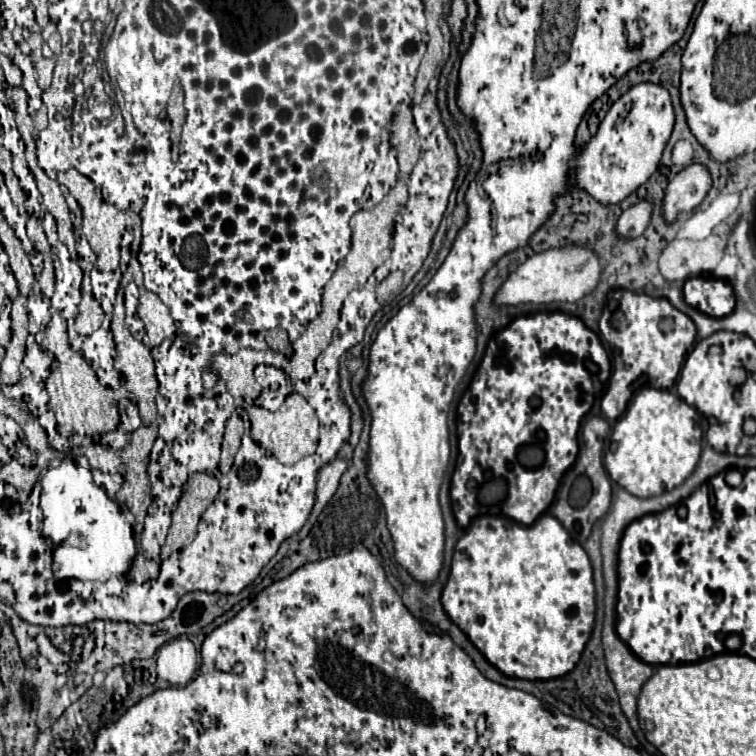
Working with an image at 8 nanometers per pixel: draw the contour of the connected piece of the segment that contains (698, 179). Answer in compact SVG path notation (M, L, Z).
M689 164L665 188L661 216L665 224L673 224L679 212L693 212L711 188L711 176L705 166Z

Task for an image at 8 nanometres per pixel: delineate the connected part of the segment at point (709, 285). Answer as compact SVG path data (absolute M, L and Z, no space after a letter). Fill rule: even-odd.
M715 276L689 278L685 282L685 300L713 318L727 316L735 308L735 292L731 282Z

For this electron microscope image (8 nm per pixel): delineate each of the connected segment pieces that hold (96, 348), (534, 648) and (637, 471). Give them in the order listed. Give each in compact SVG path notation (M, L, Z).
M105 312L106 315L102 326L94 331L89 337L82 337L72 330L71 324L68 324L70 329L69 339L73 349L77 352L89 354L89 364L92 368L93 364L91 364L91 358L93 358L93 356L91 356L91 352L101 352L101 350L103 350L103 352L111 352L111 360L113 360L114 366L113 353L115 350L115 343L110 330L111 313L112 312Z
M543 514L535 524L531 526L523 526L517 524L515 520L509 520L505 516L496 516L496 520L487 520L485 516L479 516L477 520L473 520L473 524L469 526L467 534L463 534L455 546L455 554L453 554L453 562L451 562L451 574L449 580L445 584L443 590L443 608L449 614L449 618L467 634L467 638L477 646L477 650L495 666L499 668L503 674L511 676L511 678L525 678L525 680L549 680L549 678L561 678L567 672L571 672L577 664L577 660L581 658L581 652L591 636L593 624L595 624L595 586L593 586L593 568L589 562L587 552L583 550L583 546L573 540L569 536L569 532L565 532L563 524L551 516L551 514Z
M643 388L617 420L611 434L611 452L605 452L605 468L621 488L649 498L673 490L697 466L701 454L701 414L667 390Z

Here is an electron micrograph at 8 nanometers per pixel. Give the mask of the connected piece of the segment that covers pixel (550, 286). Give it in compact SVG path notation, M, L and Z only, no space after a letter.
M567 246L545 250L519 264L515 272L511 272L501 288L493 296L493 304L497 308L509 308L519 304L547 304L547 302L577 302L585 294L589 294L599 280L601 264L599 258L589 248Z

